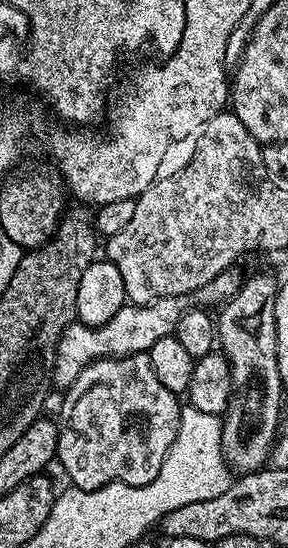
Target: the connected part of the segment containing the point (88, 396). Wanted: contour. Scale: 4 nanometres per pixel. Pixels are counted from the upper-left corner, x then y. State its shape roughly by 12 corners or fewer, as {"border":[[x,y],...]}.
{"border":[[147,353],[90,363],[63,397],[75,488],[150,483],[182,405]]}

